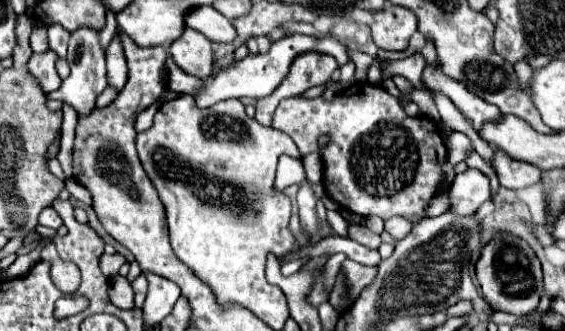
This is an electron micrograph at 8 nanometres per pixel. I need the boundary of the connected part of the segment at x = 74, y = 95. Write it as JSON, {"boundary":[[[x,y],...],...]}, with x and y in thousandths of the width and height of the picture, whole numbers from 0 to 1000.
{"boundary":[[[138,88],[135,100],[127,100],[117,184],[124,190],[124,208],[127,208],[124,233],[110,245],[106,269],[80,281],[80,290],[85,299],[106,299],[106,305],[120,311],[124,323],[131,323],[131,335],[142,360],[142,353],[152,353],[163,341],[163,329],[170,323],[173,281],[191,263],[191,251],[188,251],[188,160],[181,154],[181,142],[173,130],[173,100],[163,100],[163,88]]]}

